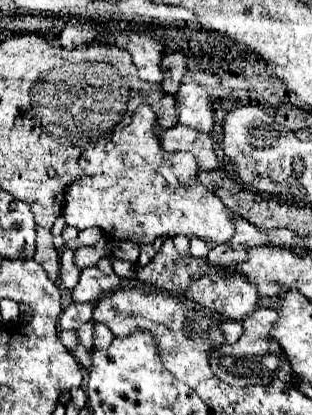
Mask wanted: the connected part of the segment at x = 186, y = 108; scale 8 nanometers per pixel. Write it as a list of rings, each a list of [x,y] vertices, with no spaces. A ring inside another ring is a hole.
[[[195,82],[181,84],[177,92],[177,120],[179,124],[191,126],[201,132],[211,132],[213,128],[213,102],[203,86]]]

